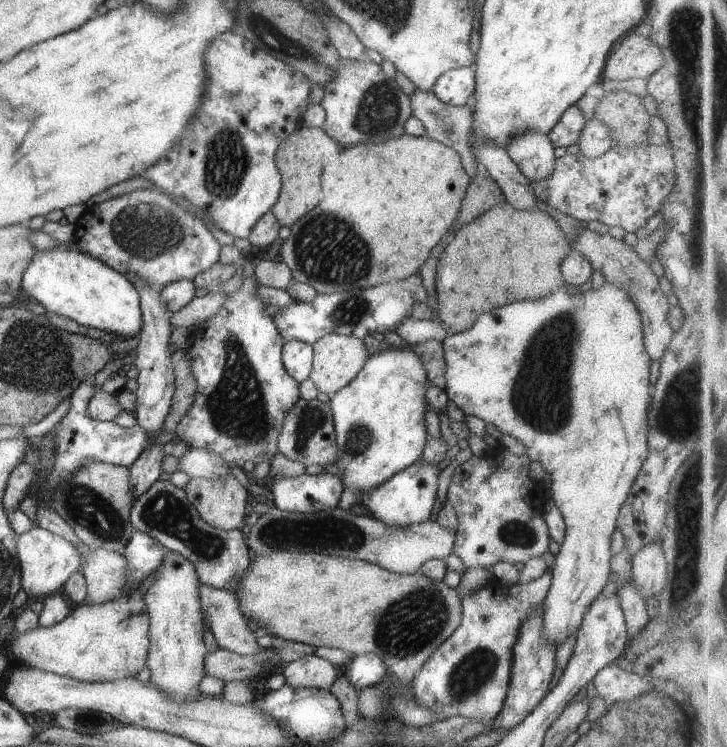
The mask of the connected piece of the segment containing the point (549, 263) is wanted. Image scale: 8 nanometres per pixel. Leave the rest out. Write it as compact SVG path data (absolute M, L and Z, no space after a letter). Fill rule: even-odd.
M507 202L496 204L484 216L456 232L454 240L454 248L446 248L442 252L435 275L439 320L449 335L468 330L482 312L490 312L514 300L536 300L552 294L554 290L564 288L561 264L572 251L572 247L568 244L558 222L550 218L548 212L540 209L536 212L526 212L512 208Z

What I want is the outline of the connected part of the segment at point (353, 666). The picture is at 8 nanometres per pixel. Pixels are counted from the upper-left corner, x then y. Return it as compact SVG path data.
M368 653L365 655L352 655L350 664L343 668L341 673L359 691L380 684L388 671L388 666L382 662L382 658Z

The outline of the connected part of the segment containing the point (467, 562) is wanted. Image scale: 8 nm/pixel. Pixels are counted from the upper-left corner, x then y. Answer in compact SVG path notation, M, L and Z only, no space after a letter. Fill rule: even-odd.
M501 447L480 457L472 455L452 469L454 474L448 486L447 500L454 506L458 518L453 553L460 558L464 568L490 569L490 566L502 561L525 564L548 552L550 535L542 511L542 492L538 492L536 483L528 475L530 463L528 455L518 456Z

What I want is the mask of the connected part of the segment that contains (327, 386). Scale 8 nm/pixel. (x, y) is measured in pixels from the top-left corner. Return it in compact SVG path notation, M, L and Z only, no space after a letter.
M327 334L313 344L310 380L319 392L336 394L358 376L368 356L362 339Z

